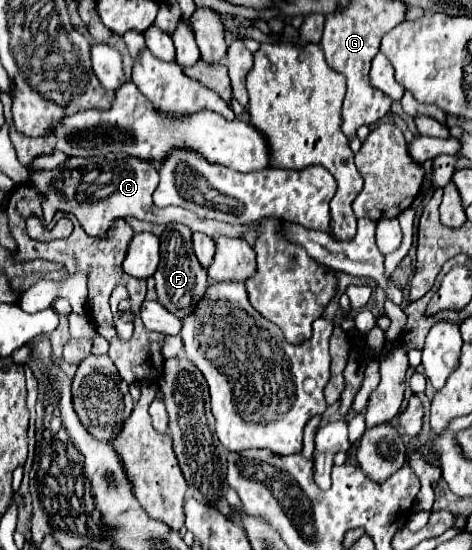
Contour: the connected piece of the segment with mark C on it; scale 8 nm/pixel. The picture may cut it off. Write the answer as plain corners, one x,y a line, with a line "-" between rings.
107,153
105,157
71,157
63,165
59,165
53,171
35,171
29,177
29,183
45,195
43,201
43,215
45,221
51,221
55,211
73,213
81,227
91,235
101,235
109,229
111,221
117,217
133,215
141,221
151,223
187,223
193,231
201,231
213,239
217,237
243,237
247,231
257,231
259,221
253,221
249,225
227,225
219,221
207,221
199,219
195,213
178,206
167,208
155,207
151,195
159,183
159,175
155,171
155,165
151,159
139,159
133,155
119,155
119,153

